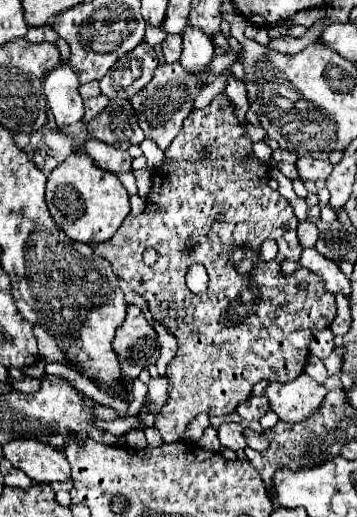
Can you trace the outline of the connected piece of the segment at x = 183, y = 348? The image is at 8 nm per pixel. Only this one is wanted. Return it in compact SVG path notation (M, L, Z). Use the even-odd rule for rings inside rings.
M218 94L206 108L190 112L182 132L164 154L166 158L162 166L154 170L152 176L146 210L136 218L128 216L110 240L94 244L94 252L110 260L114 274L124 278L132 290L148 300L154 320L160 320L178 338L178 354L166 370L172 386L168 404L162 408L162 414L158 414L158 422L154 424L164 442L178 442L184 440L188 424L198 414L230 416L236 406L250 396L256 382L290 382L302 374L312 332L332 324L336 300L334 294L322 290L318 276L310 274L310 270L300 266L292 276L282 272L282 262L298 262L302 252L296 238L298 218L294 216L290 202L266 184L270 180L270 168L266 162L254 158L252 142L244 136L244 128L234 118L230 100L224 94ZM202 148L208 150L204 156ZM266 238L278 242L278 256L272 262L266 262L260 256L260 244ZM148 246L158 250L158 262L154 266L142 262L142 252ZM186 246L194 246L194 254L186 254ZM196 262L202 262L208 270L210 282L204 294L192 294L184 282L188 266ZM302 280L308 282L306 290L296 288Z

